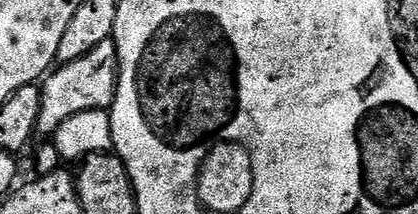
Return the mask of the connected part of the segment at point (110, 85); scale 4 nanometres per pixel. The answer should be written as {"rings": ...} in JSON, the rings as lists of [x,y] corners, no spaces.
{"rings":[[[114,38],[101,41],[97,49],[77,57],[77,61],[56,66],[42,80],[43,96],[41,97],[41,117],[37,117],[36,132],[43,137],[54,136],[55,130],[69,117],[86,111],[107,111],[115,100],[119,84],[119,58]]]}

